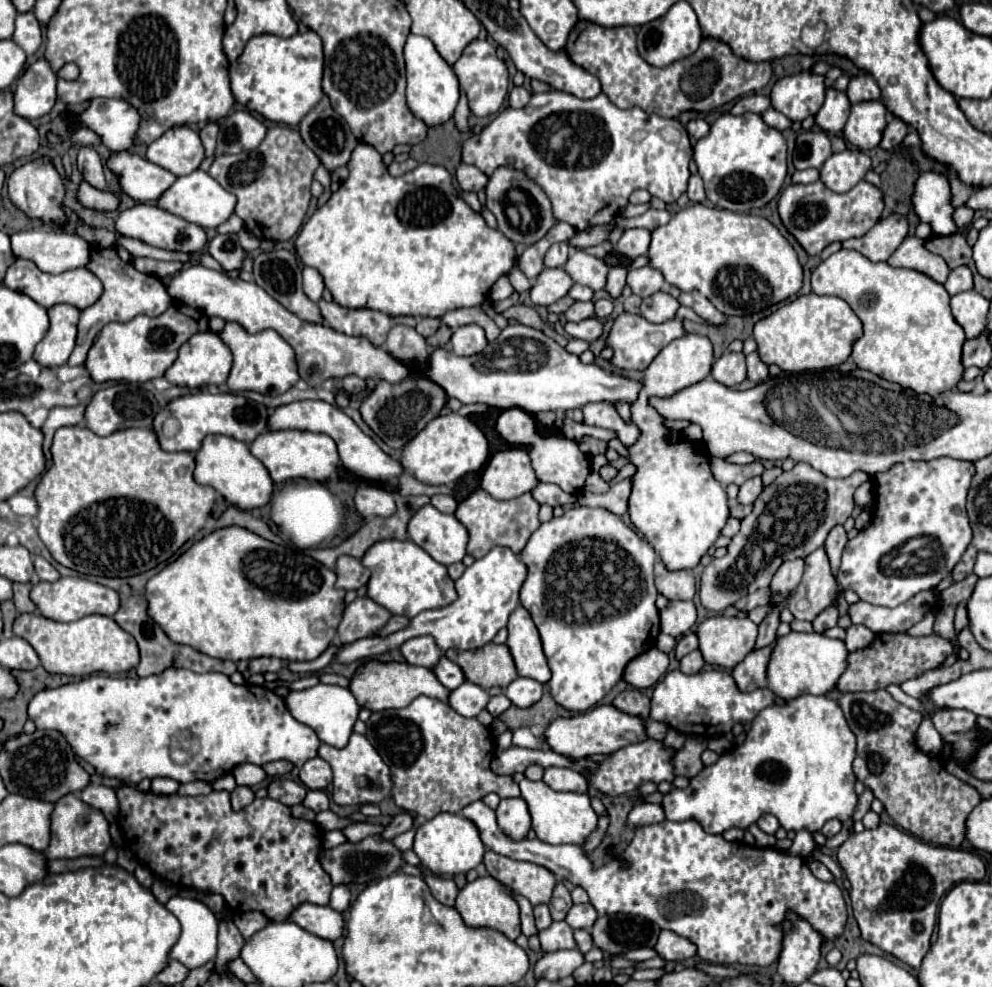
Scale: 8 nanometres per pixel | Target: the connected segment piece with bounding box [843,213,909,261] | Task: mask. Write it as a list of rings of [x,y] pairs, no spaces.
[[[891,213],[889,217],[879,219],[865,235],[843,241],[843,247],[857,249],[871,261],[887,261],[889,255],[907,237],[907,229],[909,229],[907,219],[899,213]]]

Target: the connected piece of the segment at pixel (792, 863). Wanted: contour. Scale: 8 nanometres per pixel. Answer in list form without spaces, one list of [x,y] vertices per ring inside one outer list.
[[[475,801],[467,805],[461,813],[469,821],[473,821],[487,849],[499,855],[507,855],[511,859],[529,861],[547,867],[559,879],[567,879],[573,885],[583,887],[589,893],[589,901],[599,915],[615,915],[615,913],[639,915],[643,919],[653,921],[661,929],[687,937],[697,947],[697,957],[707,963],[725,963],[725,965],[741,963],[741,965],[769,967],[779,959],[783,947],[781,923],[785,921],[787,911],[805,919],[823,937],[823,943],[837,939],[845,931],[847,907],[843,901],[843,891],[835,883],[819,881],[809,871],[807,861],[803,857],[789,855],[787,851],[779,851],[775,847],[761,849],[737,841],[725,841],[721,835],[705,833],[703,827],[693,819],[681,823],[665,819],[655,825],[639,827],[639,831],[635,833],[633,841],[623,851],[623,855],[601,867],[593,867],[591,859],[579,845],[549,845],[549,843],[541,843],[539,839],[513,841],[499,829],[495,821],[495,811],[487,807],[483,801]]]

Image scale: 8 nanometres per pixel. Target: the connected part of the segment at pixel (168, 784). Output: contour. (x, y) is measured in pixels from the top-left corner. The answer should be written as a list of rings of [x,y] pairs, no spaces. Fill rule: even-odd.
[[[157,777],[157,779],[151,781],[151,789],[149,789],[149,793],[153,793],[153,795],[173,795],[173,793],[177,793],[179,785],[180,784],[177,783],[177,781],[173,781],[173,779]]]

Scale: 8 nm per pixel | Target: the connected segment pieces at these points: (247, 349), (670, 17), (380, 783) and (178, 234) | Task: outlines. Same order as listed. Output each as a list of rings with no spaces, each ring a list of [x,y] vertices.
[[[229,321],[221,333],[221,339],[233,353],[233,369],[227,379],[231,391],[257,391],[265,395],[281,395],[299,381],[295,351],[275,331],[267,329],[251,335],[239,323]]]
[[[677,1],[667,13],[665,17],[659,17],[651,23],[645,23],[639,27],[637,31],[637,47],[639,47],[639,55],[655,67],[665,67],[671,65],[673,61],[691,55],[693,51],[697,51],[699,43],[703,39],[697,15],[693,11],[693,7],[687,1]]]
[[[353,733],[349,745],[345,749],[335,749],[329,745],[319,747],[319,757],[325,759],[333,769],[333,801],[337,805],[365,805],[365,803],[381,803],[391,795],[393,781],[387,763],[373,749],[365,735]]]
[[[139,203],[131,209],[125,209],[119,213],[117,223],[115,223],[117,231],[123,237],[131,237],[131,239],[139,239],[151,247],[159,247],[159,249],[171,249],[171,251],[183,251],[183,253],[197,253],[207,245],[207,235],[205,231],[195,225],[189,223],[165,209],[159,209],[155,205],[149,203]]]

